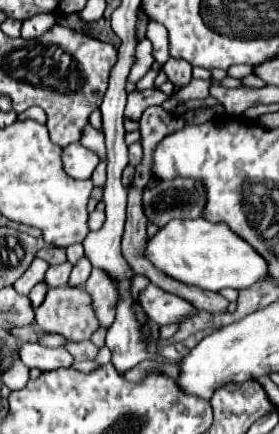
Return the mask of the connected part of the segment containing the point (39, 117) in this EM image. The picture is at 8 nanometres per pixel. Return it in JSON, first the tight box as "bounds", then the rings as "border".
{"bounds":[17,107,47,123],"border":[[[31,107],[31,109],[23,111],[23,113],[21,113],[17,119],[19,119],[19,121],[25,121],[25,119],[35,119],[37,123],[45,123],[47,115],[45,115],[45,111],[43,111],[41,107]]]}

